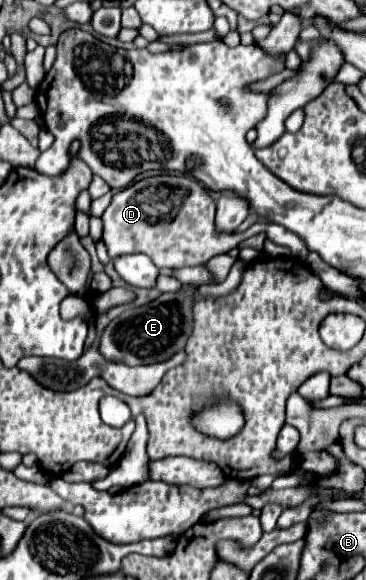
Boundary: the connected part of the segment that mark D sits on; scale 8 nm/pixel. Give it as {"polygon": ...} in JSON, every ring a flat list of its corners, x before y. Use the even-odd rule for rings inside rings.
{"polygon":[[159,174,143,178,125,190,119,190,113,194,111,204,101,216,103,220,103,242,109,250,109,256,123,256,123,254,147,254,159,268,183,268,183,266,199,266,205,264,209,258,221,252,233,250,241,240,259,234,265,224,257,222,243,234,217,234,215,232,215,200,211,198,211,192,197,180,187,176,171,176,171,174]]}

